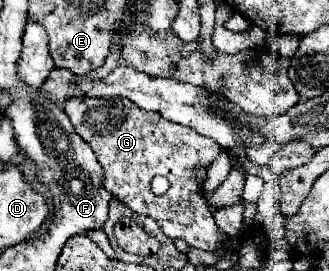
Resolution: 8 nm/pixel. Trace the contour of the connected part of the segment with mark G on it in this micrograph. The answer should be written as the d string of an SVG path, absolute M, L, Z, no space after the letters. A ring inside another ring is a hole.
M72 97L66 99L64 111L70 117L76 133L92 147L92 151L98 157L98 163L104 167L104 187L108 193L118 197L124 205L128 205L138 215L148 215L158 221L160 229L168 237L180 237L190 247L212 251L212 253L226 253L226 241L228 235L218 229L218 225L212 219L210 207L204 203L202 197L202 185L194 181L194 167L202 165L208 167L220 153L220 147L196 131L176 125L172 121L166 121L162 115L156 115L156 111L142 111L128 99L92 99L92 97ZM154 175L164 175L170 181L170 189L164 195L154 195L150 191L150 183Z

